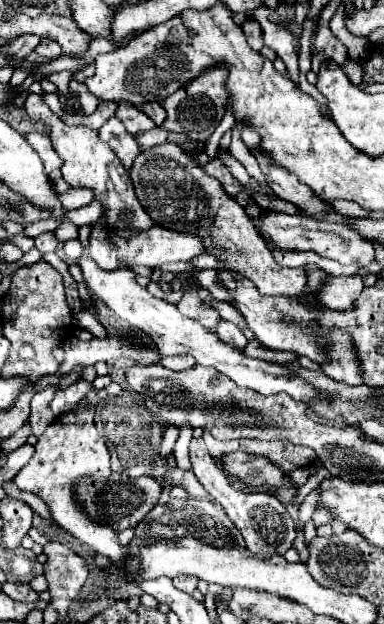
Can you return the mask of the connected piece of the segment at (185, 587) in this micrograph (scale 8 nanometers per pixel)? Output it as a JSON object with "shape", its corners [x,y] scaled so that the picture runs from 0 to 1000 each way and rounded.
{"shape":[[[508,923],[453,925],[453,939],[484,950],[500,950],[510,944],[510,938],[516,938],[516,928]]]}

